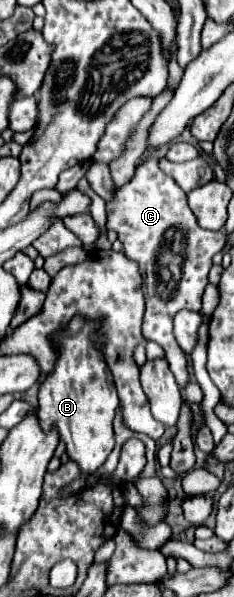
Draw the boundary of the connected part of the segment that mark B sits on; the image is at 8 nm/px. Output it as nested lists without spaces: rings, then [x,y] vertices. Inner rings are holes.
[[[74,318],[68,328],[56,336],[52,336],[52,340],[58,344],[58,362],[54,366],[54,372],[42,382],[40,392],[38,392],[38,420],[40,420],[40,428],[44,432],[50,432],[52,428],[58,430],[60,434],[60,442],[66,444],[66,454],[72,462],[78,464],[80,472],[84,476],[96,474],[102,464],[106,462],[108,454],[114,448],[114,416],[116,416],[116,408],[118,408],[118,394],[114,388],[114,380],[112,374],[108,372],[108,366],[104,364],[102,356],[94,350],[92,340],[96,338],[96,330],[98,324],[94,322],[84,322],[80,318]]]

